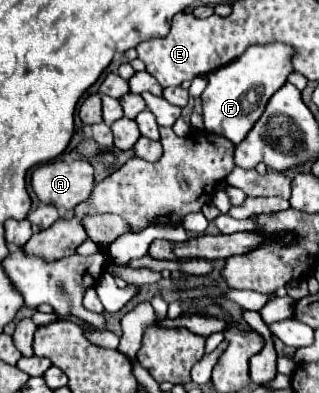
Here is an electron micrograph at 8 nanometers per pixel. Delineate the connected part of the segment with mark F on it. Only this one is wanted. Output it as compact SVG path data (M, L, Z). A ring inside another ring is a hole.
M270 43L262 47L258 45L250 47L250 51L240 55L234 63L212 71L208 75L208 87L202 93L204 129L238 145L262 115L268 99L286 83L286 77L294 71L290 57L292 51L284 43Z

